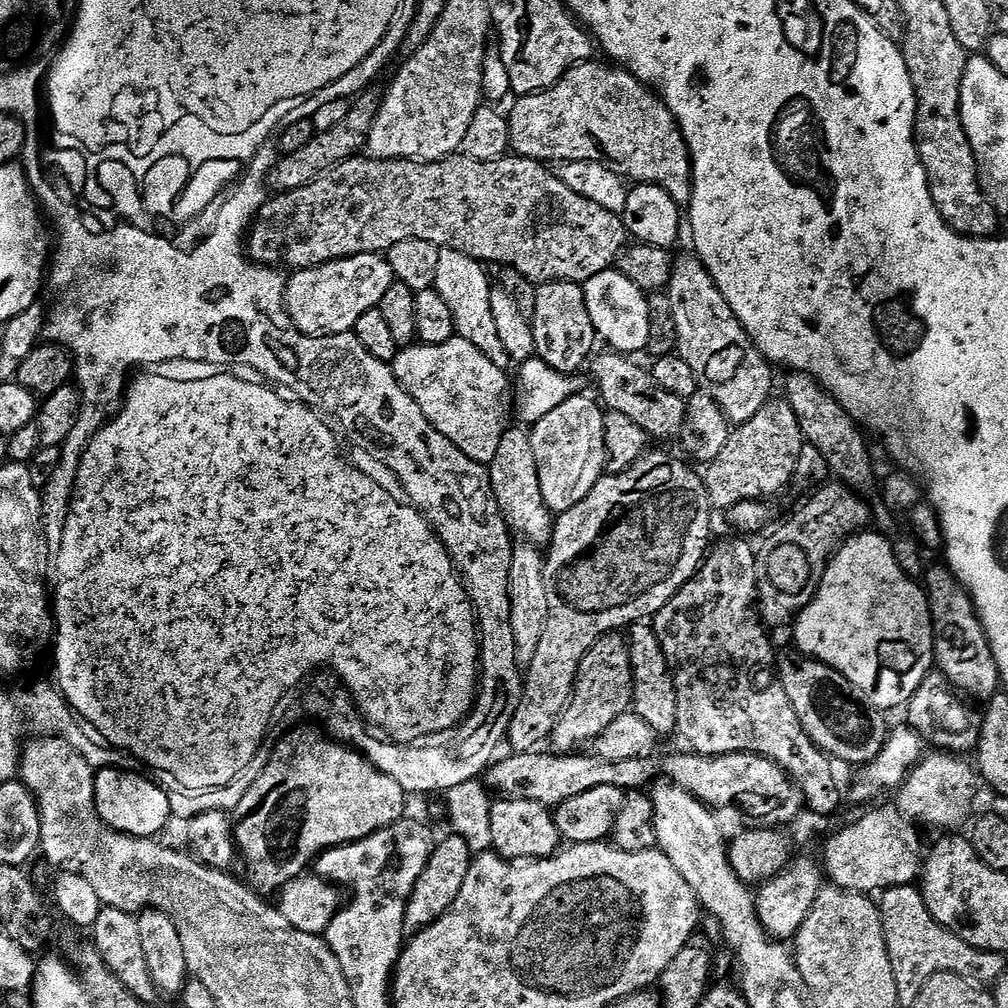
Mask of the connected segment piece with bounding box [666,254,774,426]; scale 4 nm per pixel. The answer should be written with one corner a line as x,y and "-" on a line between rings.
699,256
675,257
666,291
674,306
674,326
678,326
676,352
694,370
697,385
722,406
729,424
750,422
773,395
773,365
756,349

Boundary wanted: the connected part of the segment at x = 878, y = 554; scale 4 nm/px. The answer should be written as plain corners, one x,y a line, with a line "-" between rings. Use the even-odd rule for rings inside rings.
861,530
848,537
843,544
837,547
834,555
829,559
828,568
824,572
824,577
820,583
820,589
816,592
816,597
812,599
803,612
795,617
796,624
796,644
795,647
803,652
805,656
812,656
816,660
821,660
824,664
829,664
834,670
838,670
848,681
856,687
857,692
864,697
865,704
872,705
873,708
888,714
891,708
903,709
913,696
921,691
924,679
928,676
928,671
934,668
934,649
932,646
932,615
928,609
928,593
923,587
916,585
917,581
902,570
902,566
895,558
893,541
887,540
884,536
879,536
873,530

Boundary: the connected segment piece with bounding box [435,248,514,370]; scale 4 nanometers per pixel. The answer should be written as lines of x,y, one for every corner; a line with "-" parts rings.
445,248
438,258
438,278
435,290
438,294
442,294
442,298
446,298
446,306
450,306
450,314
454,314
456,336
478,346
478,350
482,350
482,354
486,354
490,362
508,370
513,367
514,361
503,348
501,339
498,338
491,309
491,292
494,288
490,283
489,273
487,276
484,268
485,265
481,261
470,258
453,248

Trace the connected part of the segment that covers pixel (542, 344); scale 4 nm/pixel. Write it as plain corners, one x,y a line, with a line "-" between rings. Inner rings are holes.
551,280
549,284
539,285
531,325
535,355
546,362
546,366
559,372
576,374
584,363
585,367
593,359
597,351
596,327
594,322
590,322
590,310
586,310
586,298
581,285
571,284
568,280

